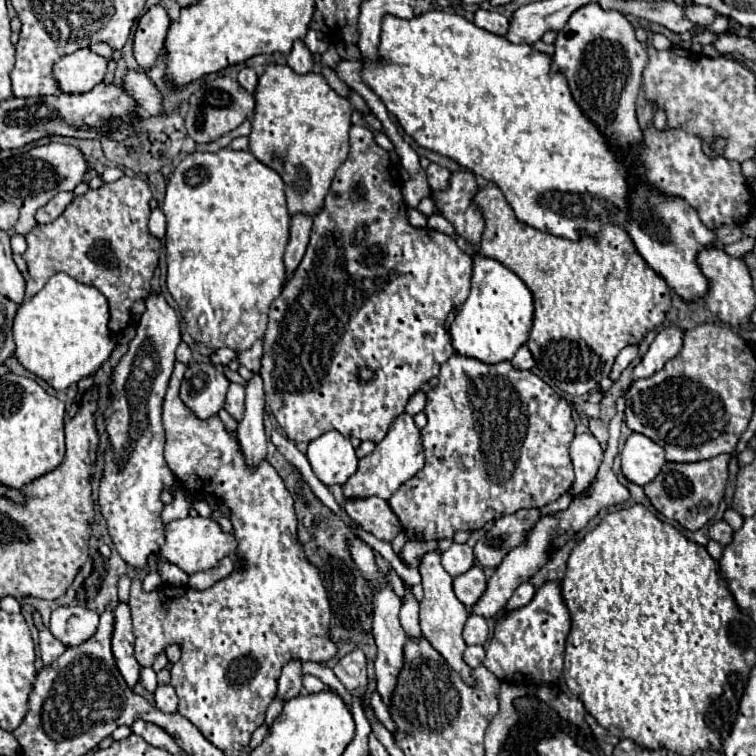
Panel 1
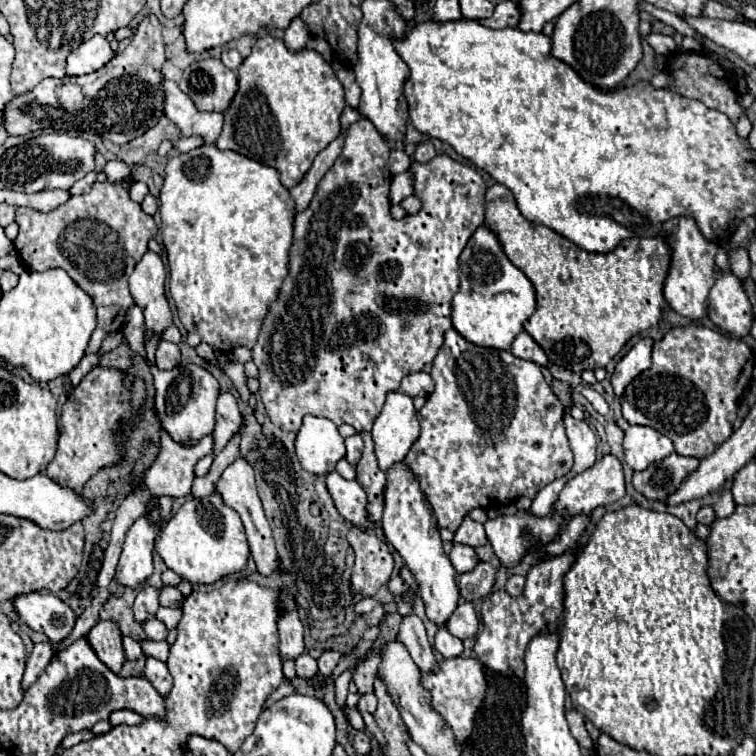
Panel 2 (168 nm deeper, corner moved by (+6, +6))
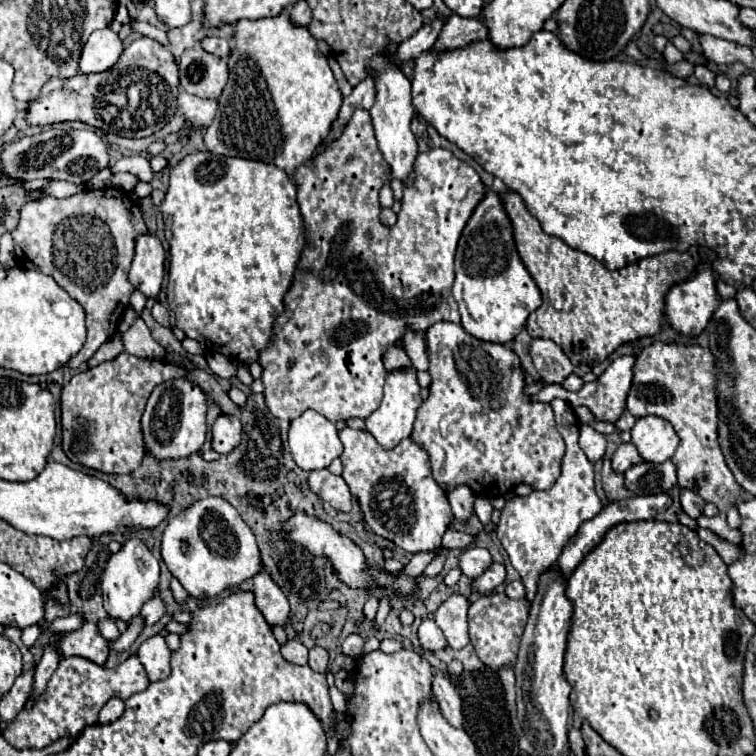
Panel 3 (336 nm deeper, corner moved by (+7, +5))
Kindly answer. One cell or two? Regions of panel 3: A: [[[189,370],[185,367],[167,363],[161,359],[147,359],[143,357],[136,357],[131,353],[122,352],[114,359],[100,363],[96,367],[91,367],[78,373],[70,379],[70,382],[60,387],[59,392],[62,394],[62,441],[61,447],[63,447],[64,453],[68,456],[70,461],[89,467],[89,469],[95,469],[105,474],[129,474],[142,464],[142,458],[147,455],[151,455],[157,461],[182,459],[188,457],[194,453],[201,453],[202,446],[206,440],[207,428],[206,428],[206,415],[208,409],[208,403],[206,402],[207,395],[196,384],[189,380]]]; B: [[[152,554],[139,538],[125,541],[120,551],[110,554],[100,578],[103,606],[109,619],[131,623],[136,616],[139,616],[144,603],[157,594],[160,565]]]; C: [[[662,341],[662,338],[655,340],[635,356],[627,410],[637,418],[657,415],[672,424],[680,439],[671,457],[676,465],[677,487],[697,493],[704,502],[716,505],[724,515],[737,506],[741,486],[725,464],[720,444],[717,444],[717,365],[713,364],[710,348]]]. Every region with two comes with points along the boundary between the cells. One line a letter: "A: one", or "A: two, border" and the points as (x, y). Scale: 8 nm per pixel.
A: two, border (187, 378), (178, 377), (164, 380), (147, 396), (139, 420), (143, 448), (146, 453)
B: one
C: one

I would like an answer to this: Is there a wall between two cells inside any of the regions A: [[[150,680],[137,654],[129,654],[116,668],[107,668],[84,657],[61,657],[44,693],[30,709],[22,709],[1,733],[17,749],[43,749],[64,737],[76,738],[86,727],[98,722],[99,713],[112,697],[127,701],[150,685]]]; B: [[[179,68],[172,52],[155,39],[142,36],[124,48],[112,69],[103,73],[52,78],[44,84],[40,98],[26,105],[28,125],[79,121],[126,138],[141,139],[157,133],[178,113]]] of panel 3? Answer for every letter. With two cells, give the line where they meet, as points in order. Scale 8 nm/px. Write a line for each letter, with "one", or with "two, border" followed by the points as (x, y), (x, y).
A: one
B: one

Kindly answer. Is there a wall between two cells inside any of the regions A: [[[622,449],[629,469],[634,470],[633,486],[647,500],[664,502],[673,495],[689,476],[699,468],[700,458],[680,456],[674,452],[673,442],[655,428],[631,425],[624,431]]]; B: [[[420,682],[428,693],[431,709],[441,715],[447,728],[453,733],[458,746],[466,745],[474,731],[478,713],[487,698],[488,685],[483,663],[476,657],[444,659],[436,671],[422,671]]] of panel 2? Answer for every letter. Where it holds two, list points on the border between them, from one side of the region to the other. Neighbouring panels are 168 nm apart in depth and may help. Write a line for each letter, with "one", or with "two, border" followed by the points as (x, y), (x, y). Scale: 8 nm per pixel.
A: two, border (673, 450), (662, 459), (654, 461), (644, 469), (635, 472)
B: one

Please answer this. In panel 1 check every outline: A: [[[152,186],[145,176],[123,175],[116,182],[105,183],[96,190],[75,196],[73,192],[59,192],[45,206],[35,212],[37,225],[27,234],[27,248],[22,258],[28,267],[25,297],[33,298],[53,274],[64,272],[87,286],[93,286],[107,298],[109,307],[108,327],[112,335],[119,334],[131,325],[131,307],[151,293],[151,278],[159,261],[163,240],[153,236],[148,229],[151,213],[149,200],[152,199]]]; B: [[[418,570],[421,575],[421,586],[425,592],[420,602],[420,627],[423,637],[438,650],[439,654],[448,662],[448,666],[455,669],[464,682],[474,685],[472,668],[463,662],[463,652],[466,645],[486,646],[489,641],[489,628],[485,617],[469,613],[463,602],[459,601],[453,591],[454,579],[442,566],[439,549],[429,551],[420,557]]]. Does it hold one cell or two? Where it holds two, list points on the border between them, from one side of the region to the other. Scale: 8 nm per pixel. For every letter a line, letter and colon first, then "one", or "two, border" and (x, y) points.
A: two, border (75, 196), (66, 208), (52, 221), (37, 223)
B: two, border (470, 613), (464, 622), (461, 632), (462, 639), (466, 644)

